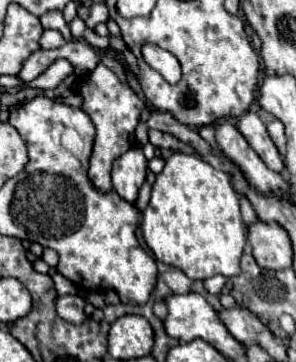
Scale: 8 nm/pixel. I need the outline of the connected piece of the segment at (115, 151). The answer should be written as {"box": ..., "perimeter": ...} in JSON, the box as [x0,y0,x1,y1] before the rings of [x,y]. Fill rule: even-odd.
{"box":[77,63,145,191],"perimeter":[[[101,63],[91,73],[79,77],[77,93],[83,97],[81,111],[85,111],[89,115],[89,119],[93,121],[93,125],[97,129],[93,155],[91,155],[91,167],[89,167],[89,179],[99,191],[109,191],[111,189],[111,167],[113,167],[113,161],[135,145],[133,131],[135,131],[135,127],[139,123],[141,109],[145,105],[133,93],[131,87],[123,85],[117,79],[117,75],[111,69],[107,69],[105,65],[101,65]]]}

